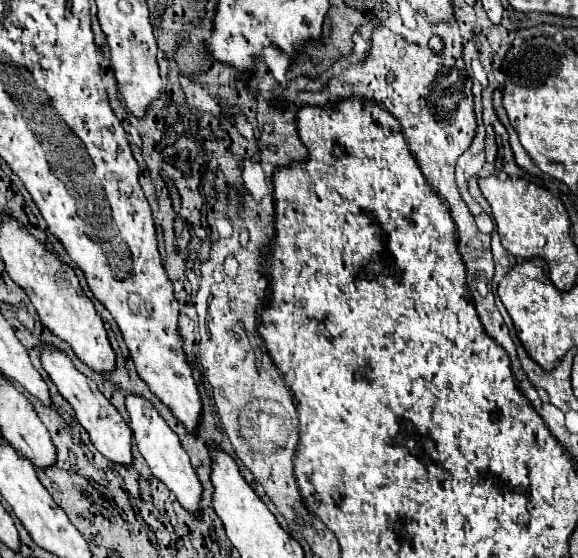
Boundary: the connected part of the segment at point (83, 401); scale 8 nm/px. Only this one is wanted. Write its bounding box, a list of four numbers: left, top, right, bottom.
[41,347,133,467]

